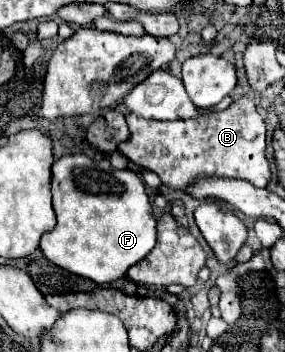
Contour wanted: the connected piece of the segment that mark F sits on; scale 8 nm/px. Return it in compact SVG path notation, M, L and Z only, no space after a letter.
M110 153L100 163L86 155L64 155L52 165L52 207L56 213L56 227L44 233L40 249L44 257L80 277L94 283L112 283L126 275L126 271L142 261L156 245L156 219L152 217L150 199L146 195L144 181L134 169L114 169L110 165Z

